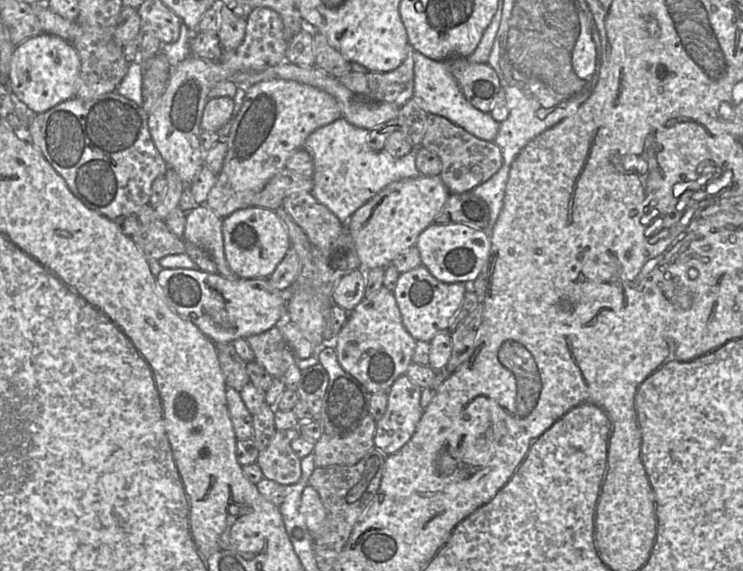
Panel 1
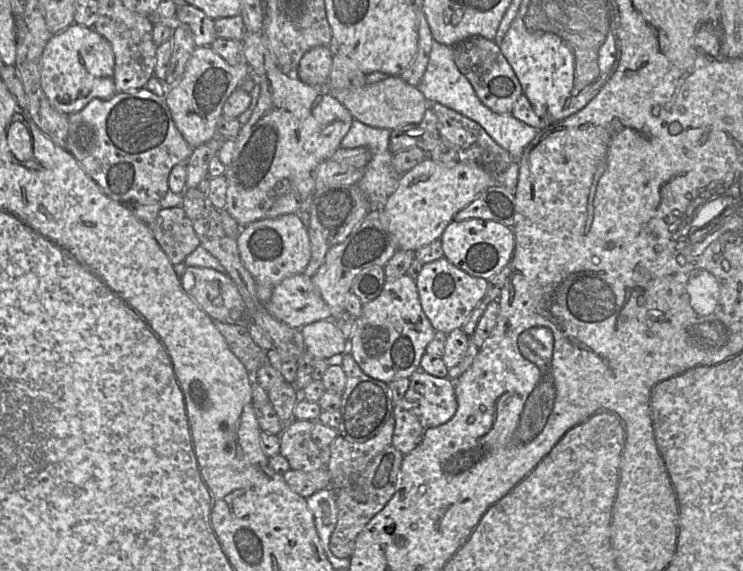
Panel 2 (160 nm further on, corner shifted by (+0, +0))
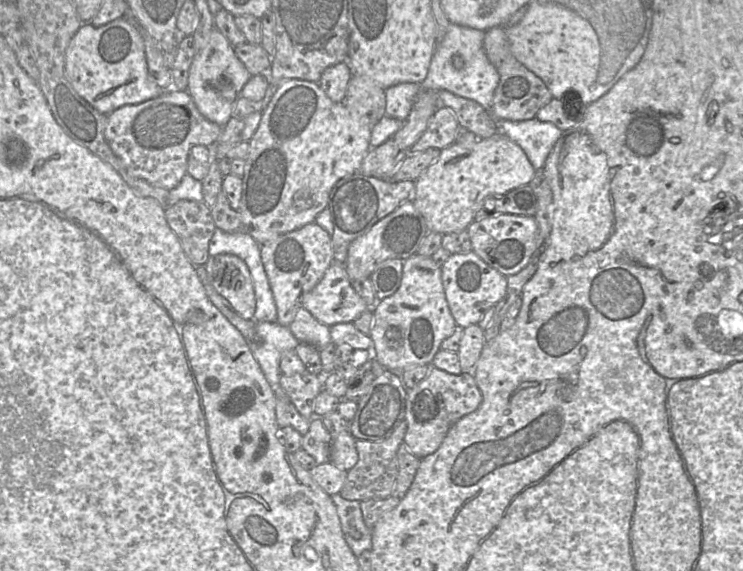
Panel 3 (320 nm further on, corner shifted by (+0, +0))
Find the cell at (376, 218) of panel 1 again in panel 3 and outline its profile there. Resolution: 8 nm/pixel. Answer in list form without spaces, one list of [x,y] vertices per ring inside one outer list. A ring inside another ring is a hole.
[[[497,132],[490,138],[478,139],[470,144],[451,144],[440,150],[438,159],[415,181],[415,189],[410,200],[423,215],[430,232],[448,234],[466,230],[477,218],[486,198],[505,194],[520,186],[528,185],[537,171],[522,148],[506,135]]]

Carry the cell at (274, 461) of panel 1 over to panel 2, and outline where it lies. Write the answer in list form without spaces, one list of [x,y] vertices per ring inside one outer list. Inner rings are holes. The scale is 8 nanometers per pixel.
[[[295,419],[279,435],[279,454],[288,460],[291,470],[313,472],[324,467],[321,449],[311,437],[313,424]]]

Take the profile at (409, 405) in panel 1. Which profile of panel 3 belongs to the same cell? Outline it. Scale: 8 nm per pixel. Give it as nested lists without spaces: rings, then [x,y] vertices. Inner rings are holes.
[[[431,366],[427,376],[407,391],[403,445],[420,459],[434,453],[449,429],[462,417],[474,412],[481,402],[482,394],[471,372],[455,375]]]

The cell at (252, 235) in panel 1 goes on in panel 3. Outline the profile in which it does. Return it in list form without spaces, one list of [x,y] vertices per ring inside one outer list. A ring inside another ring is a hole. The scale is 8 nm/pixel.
[[[315,223],[282,234],[260,245],[261,260],[273,293],[276,322],[288,326],[301,308],[301,298],[322,279],[334,260],[331,236]]]

